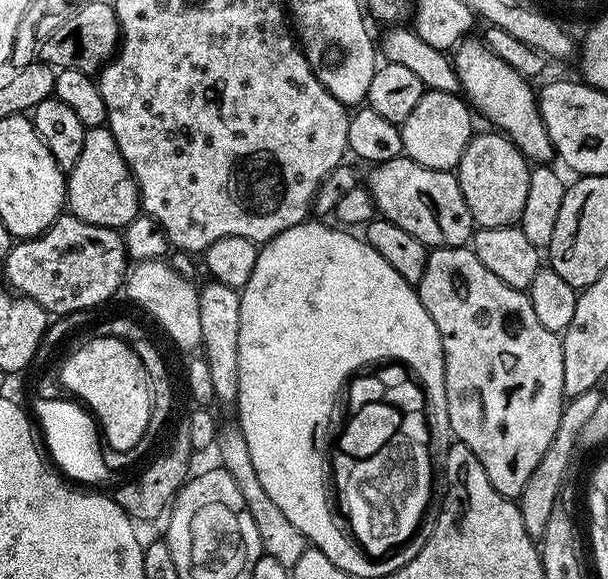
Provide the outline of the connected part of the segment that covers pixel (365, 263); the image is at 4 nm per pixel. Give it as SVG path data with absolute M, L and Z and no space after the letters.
M309 219L279 233L274 239L263 242L259 246L258 263L254 263L254 271L250 274L250 283L240 290L240 318L238 319L238 395L234 409L240 412L239 431L246 439L250 449L251 462L262 483L263 490L270 495L275 506L279 508L302 531L309 546L320 549L326 545L342 545L346 539L346 527L350 516L343 504L336 502L336 485L332 482L332 473L328 470L328 417L332 417L332 405L336 405L336 389L340 389L340 381L360 365L360 361L372 361L372 357L404 357L404 361L412 361L416 369L420 369L420 377L424 377L424 385L428 385L428 405L432 405L432 413L448 413L446 411L446 387L444 386L444 352L438 335L438 327L430 315L426 315L426 307L422 307L420 297L415 288L390 267L374 247L370 247L363 236L355 237L355 232L344 227L319 225L316 219Z

